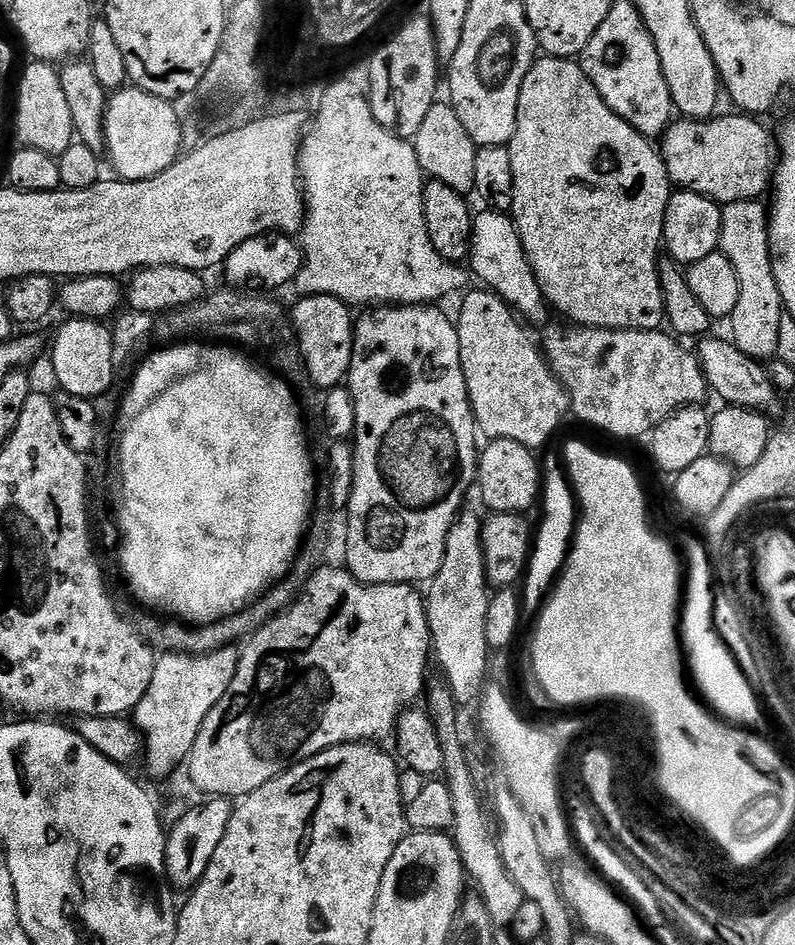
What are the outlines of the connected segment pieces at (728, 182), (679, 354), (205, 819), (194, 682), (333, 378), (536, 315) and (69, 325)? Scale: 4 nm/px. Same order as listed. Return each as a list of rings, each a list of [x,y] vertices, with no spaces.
[[[748,114],[738,116],[717,115],[710,120],[677,119],[669,124],[668,131],[662,137],[662,155],[668,177],[677,189],[694,194],[702,194],[706,198],[715,200],[723,206],[743,200],[761,199],[764,191],[769,191],[774,180],[774,173],[778,163],[778,144],[772,136],[759,124],[759,119]]]
[[[568,326],[565,332],[556,328],[546,333],[544,344],[542,340],[542,351],[552,373],[568,393],[573,417],[576,415],[582,423],[592,428],[601,428],[612,436],[647,437],[661,422],[670,418],[676,409],[700,406],[705,403],[704,399],[709,399],[710,389],[699,355],[695,351],[687,352],[679,343],[683,344],[675,335],[664,330],[635,332]]]
[[[208,798],[205,804],[189,807],[188,812],[167,833],[168,845],[164,859],[164,871],[173,889],[191,890],[206,874],[206,866],[210,866],[210,858],[214,858],[214,850],[218,850],[218,842],[222,842],[222,834],[226,834],[226,826],[230,826],[233,801],[228,798]]]
[[[235,647],[219,648],[205,656],[187,656],[169,652],[156,661],[150,690],[134,710],[136,731],[142,737],[142,761],[156,780],[164,780],[188,759],[198,738],[206,714],[223,698],[230,682],[234,682],[240,652]]]
[[[300,296],[297,301],[296,309],[291,309],[290,315],[308,377],[320,390],[341,387],[352,361],[356,329],[353,309],[337,296]]]
[[[484,210],[481,216],[479,213],[473,219],[471,264],[471,275],[475,279],[477,276],[484,283],[481,285],[487,291],[501,296],[508,303],[508,307],[519,313],[521,317],[528,316],[527,323],[529,325],[547,322],[550,305],[538,286],[538,278],[534,278],[534,270],[526,258],[522,238],[516,229],[516,221],[512,219],[511,215]]]
[[[68,318],[65,321],[65,324],[57,330],[56,341],[52,344],[52,372],[67,395],[94,401],[96,397],[111,389],[114,384],[112,383],[114,371],[111,364],[113,361],[112,334],[109,325],[99,320],[79,318]]]

